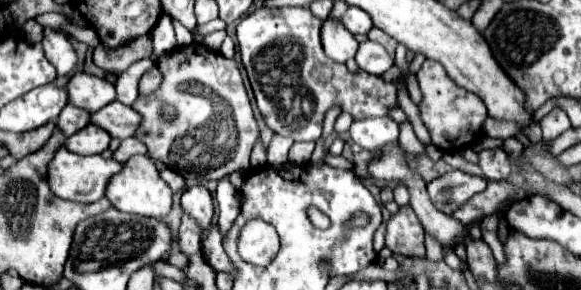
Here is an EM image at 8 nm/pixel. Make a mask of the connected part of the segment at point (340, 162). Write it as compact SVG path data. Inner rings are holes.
M328 152L326 157L324 157L324 162L329 166L353 172L353 164L341 155L333 156Z

